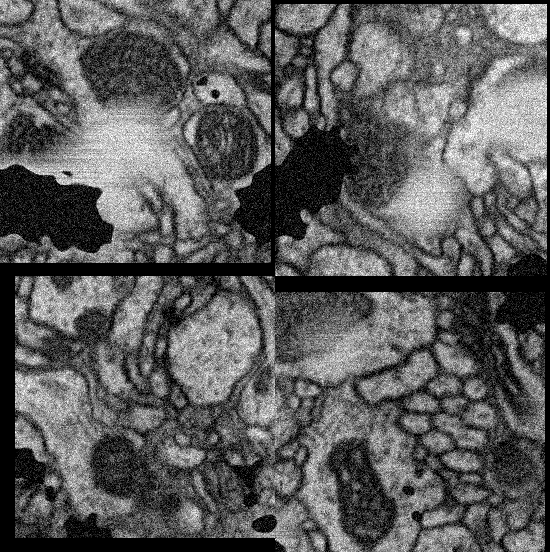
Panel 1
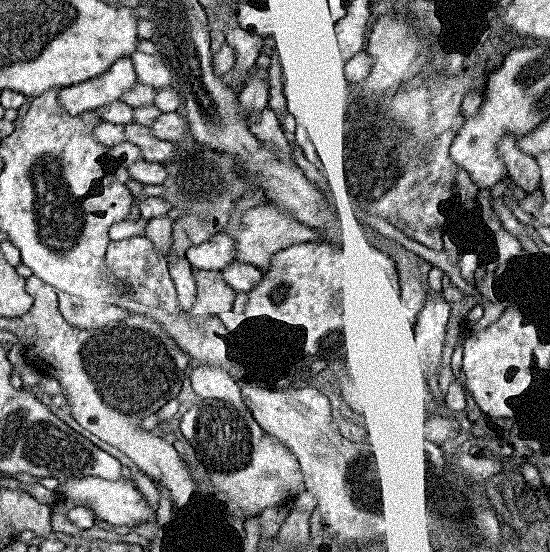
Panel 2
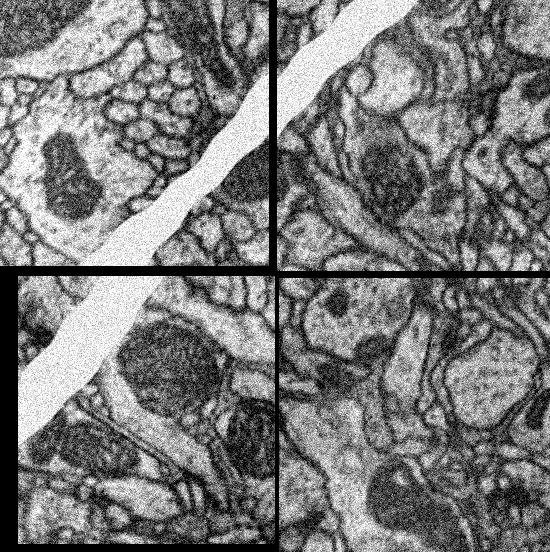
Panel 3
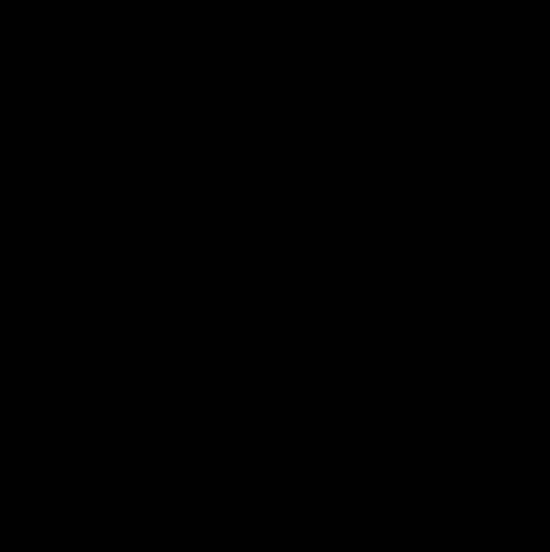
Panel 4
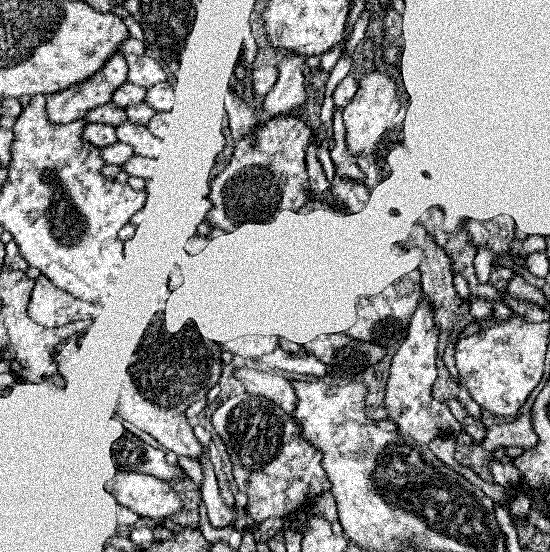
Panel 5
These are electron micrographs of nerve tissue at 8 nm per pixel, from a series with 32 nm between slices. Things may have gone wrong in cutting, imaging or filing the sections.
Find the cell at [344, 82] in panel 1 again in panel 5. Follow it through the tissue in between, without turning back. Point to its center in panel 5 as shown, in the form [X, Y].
[344, 94]

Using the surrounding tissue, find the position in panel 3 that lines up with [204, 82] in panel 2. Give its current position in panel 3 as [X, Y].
[219, 55]

